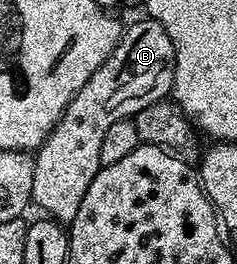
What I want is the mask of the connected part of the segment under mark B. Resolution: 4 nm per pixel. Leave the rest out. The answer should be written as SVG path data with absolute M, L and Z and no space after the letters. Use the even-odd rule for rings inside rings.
M141 17L141 20L138 21L138 23L133 23L124 28L121 32L121 40L117 42L115 45L115 49L113 52L109 54L107 57L107 61L103 61L103 65L99 65L99 69L95 69L95 73L91 77L91 81L87 81L87 85L83 85L83 89L79 89L79 93L75 93L75 97L72 99L72 101L67 105L67 109L63 113L63 117L61 120L55 125L55 129L53 132L50 133L48 138L45 139L45 142L41 144L40 147L36 148L35 154L33 155L33 184L31 185L31 193L33 194L31 203L32 206L35 208L38 207L38 212L44 213L48 218L62 224L62 225L68 225L73 222L73 218L75 217L75 213L79 213L79 205L83 205L83 196L87 194L87 188L91 186L91 181L95 181L95 177L97 174L101 171L102 165L99 161L99 148L103 146L103 136L107 133L107 129L109 126L111 126L115 121L119 121L120 119L132 119L134 115L137 115L139 112L141 112L143 109L147 109L147 105L151 105L152 103L159 102L160 99L166 98L172 92L173 90L173 82L175 81L175 45L171 45L171 37L167 37L167 29L163 29L163 25L159 25L159 21L155 21L154 19L148 18L148 17Z

